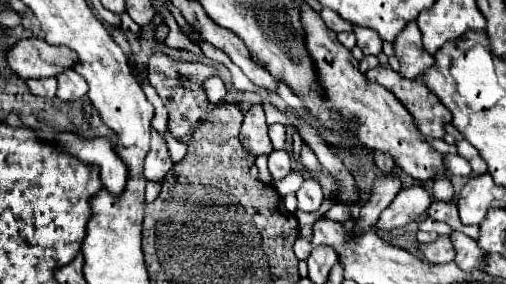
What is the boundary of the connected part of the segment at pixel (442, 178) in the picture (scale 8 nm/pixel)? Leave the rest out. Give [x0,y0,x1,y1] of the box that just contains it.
[432,172,454,200]

